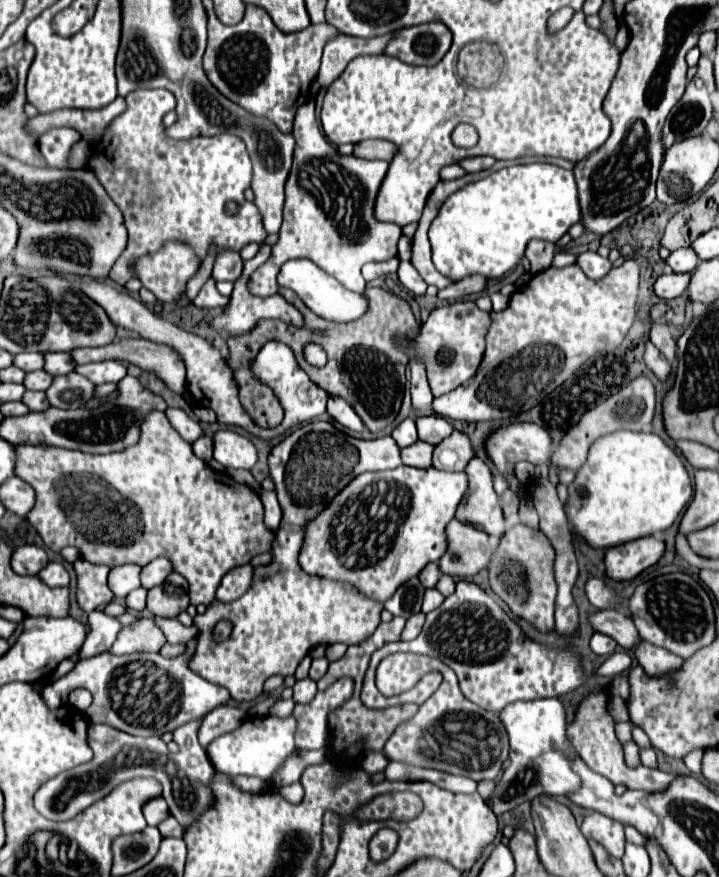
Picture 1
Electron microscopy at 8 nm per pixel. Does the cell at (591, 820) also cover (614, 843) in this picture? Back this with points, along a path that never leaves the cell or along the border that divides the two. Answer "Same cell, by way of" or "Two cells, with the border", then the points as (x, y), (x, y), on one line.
Same cell, by way of (603, 832)

